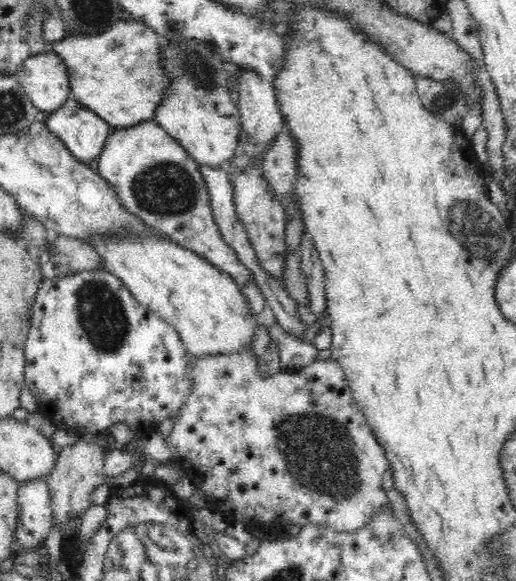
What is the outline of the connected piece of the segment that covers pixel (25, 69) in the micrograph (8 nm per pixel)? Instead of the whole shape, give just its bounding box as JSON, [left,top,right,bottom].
[17,52,69,116]

